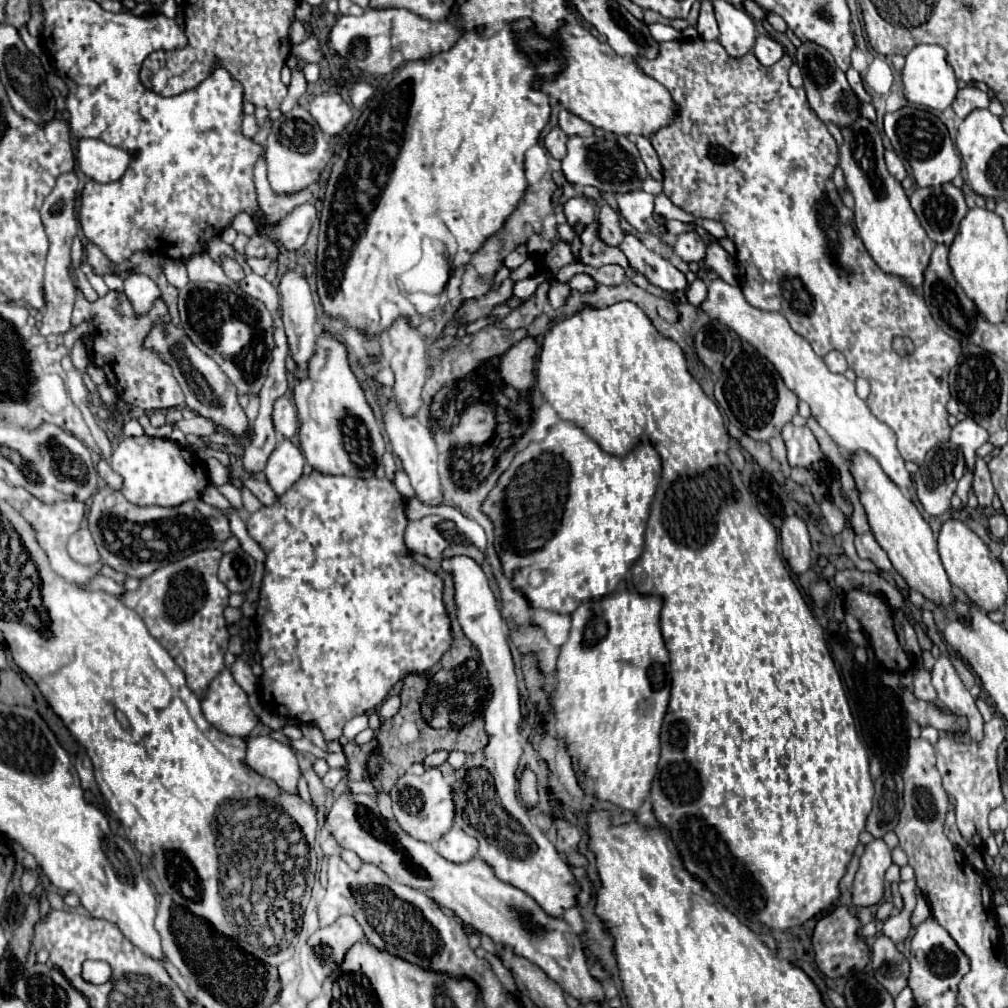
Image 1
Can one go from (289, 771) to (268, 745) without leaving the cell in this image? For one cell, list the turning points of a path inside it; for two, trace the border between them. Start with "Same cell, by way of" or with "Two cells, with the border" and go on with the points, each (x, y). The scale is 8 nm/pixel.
Same cell, by way of (280, 757)

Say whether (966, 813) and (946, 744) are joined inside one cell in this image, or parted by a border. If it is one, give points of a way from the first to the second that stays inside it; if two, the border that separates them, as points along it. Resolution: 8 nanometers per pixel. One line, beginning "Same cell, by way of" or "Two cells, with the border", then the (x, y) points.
Same cell, by way of (955, 785), (960, 777), (949, 763)

